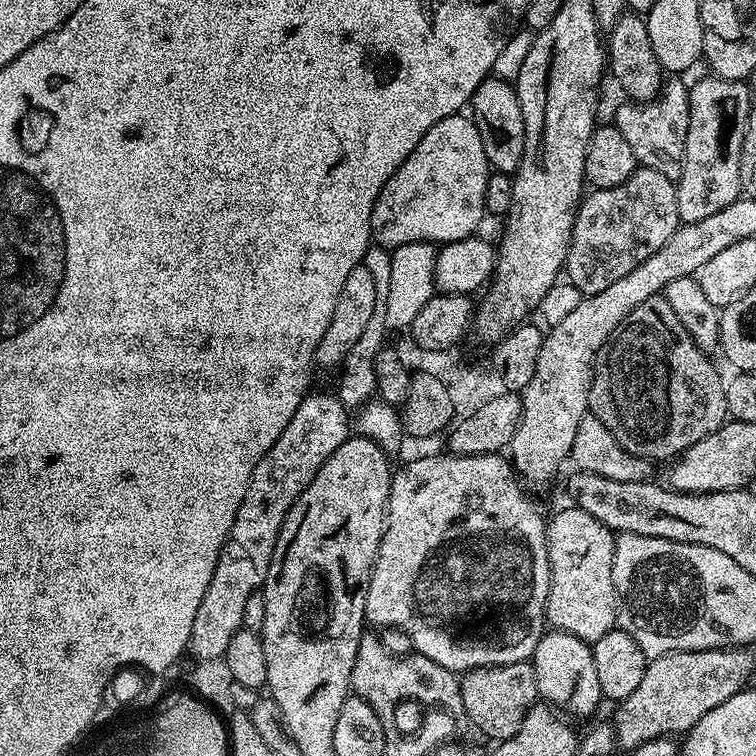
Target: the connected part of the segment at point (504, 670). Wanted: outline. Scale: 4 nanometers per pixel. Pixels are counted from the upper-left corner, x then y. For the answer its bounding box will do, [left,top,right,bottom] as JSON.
[460,663,537,742]

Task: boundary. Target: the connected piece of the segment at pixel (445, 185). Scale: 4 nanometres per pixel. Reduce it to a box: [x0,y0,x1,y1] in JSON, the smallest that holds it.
[370,114,489,250]

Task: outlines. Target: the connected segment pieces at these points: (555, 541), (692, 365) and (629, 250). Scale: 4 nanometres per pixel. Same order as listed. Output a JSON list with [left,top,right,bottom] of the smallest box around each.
[[546,506,618,642],[588,295,729,462],[567,166,680,296]]

